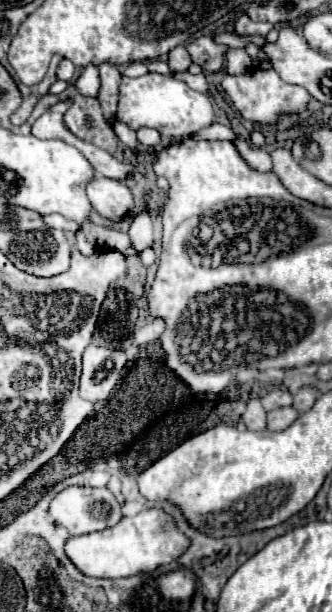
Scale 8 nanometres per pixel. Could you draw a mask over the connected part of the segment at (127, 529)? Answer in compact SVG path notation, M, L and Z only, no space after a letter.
M146 509L134 517L124 517L118 525L80 537L66 543L66 555L72 563L90 577L132 577L138 573L152 573L160 565L178 561L190 547L190 539L180 533L164 509Z

